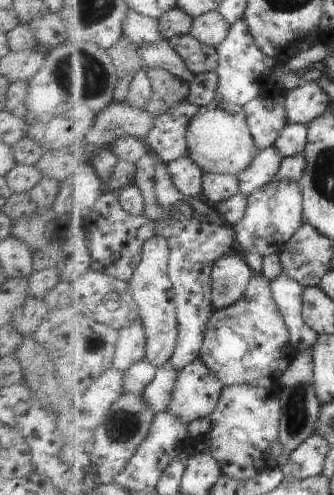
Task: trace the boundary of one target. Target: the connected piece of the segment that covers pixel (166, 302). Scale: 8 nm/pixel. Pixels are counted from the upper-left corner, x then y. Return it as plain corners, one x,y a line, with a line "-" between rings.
163,235
153,236
144,246
144,258
130,280
133,294
147,330
147,357
157,368
166,365
176,354
180,342
180,322
178,319
177,291
170,275
172,247

